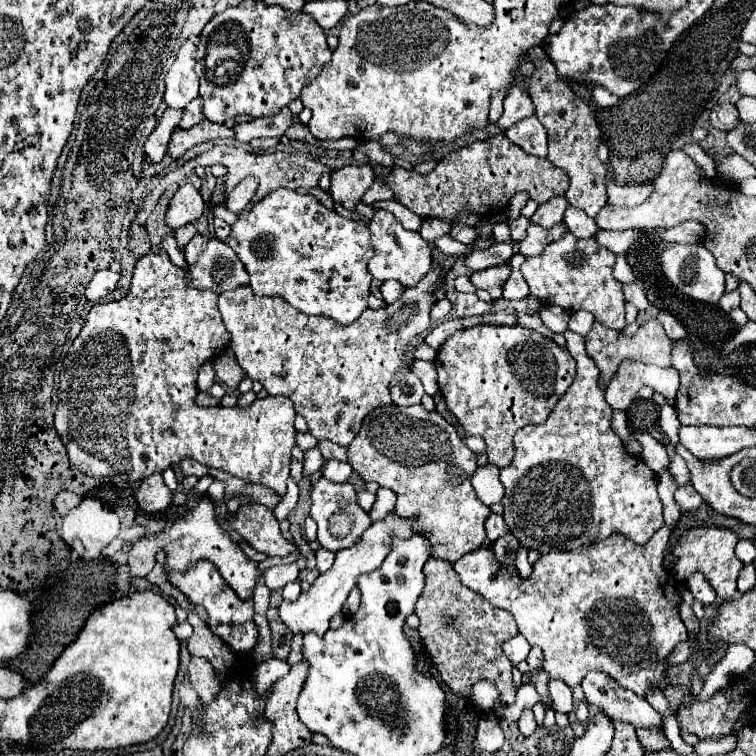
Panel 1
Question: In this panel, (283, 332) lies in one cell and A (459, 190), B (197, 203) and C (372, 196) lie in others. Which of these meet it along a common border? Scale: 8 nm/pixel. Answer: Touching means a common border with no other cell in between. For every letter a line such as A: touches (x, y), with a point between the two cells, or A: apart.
A: apart
B: apart
C: apart

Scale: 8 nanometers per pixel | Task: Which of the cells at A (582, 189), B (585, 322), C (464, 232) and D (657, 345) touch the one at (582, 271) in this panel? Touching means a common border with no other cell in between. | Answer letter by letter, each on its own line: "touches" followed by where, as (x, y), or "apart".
A: apart
B: touches (584, 310)
C: apart
D: touches (607, 326)

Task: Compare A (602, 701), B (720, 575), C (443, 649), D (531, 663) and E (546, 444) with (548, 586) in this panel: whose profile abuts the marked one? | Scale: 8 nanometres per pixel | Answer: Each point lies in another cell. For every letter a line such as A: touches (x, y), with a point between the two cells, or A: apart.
A: touches (614, 681)
B: touches (674, 578)
C: touches (484, 598)
D: touches (539, 647)
E: touches (606, 538)

